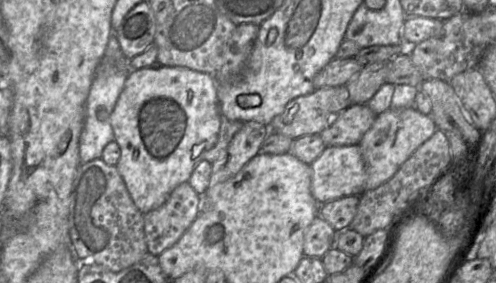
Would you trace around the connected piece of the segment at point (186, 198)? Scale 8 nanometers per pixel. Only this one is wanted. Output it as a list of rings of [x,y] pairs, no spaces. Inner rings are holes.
[[[189,184],[178,185],[159,208],[144,214],[148,252],[159,256],[172,247],[200,213],[201,195]]]

